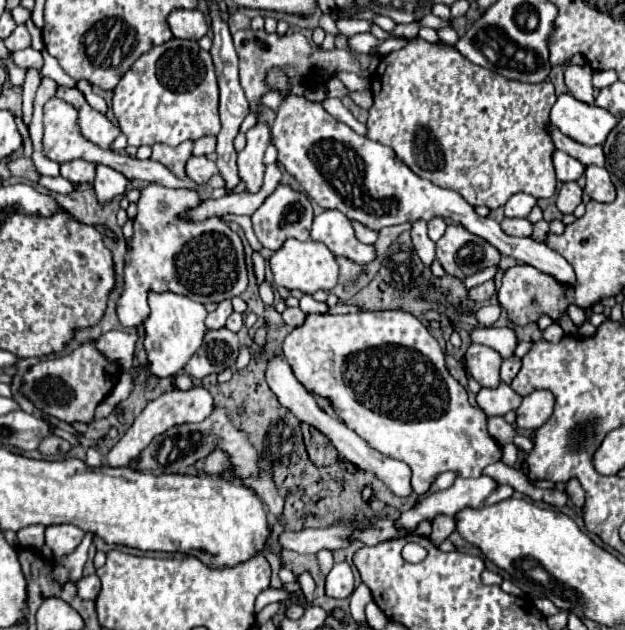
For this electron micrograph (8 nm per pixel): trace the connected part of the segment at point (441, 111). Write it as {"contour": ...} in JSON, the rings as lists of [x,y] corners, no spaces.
{"contour":[[[412,37],[400,51],[382,57],[376,73],[370,77],[374,105],[368,115],[368,137],[388,145],[422,179],[438,187],[458,191],[470,205],[502,207],[512,195],[528,193],[536,199],[556,193],[556,173],[552,153],[556,151],[548,133],[550,109],[556,103],[554,85],[514,83],[496,71],[470,63],[446,43],[428,43]]]}

